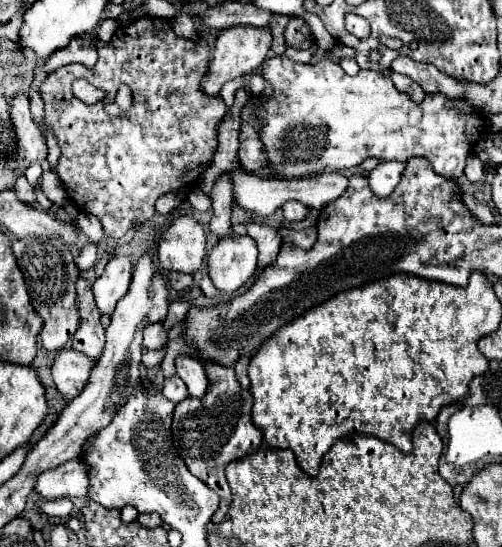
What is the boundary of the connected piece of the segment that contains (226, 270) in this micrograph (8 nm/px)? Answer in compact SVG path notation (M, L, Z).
M229 235L207 255L207 275L221 293L235 293L247 285L257 269L257 247L251 237Z

